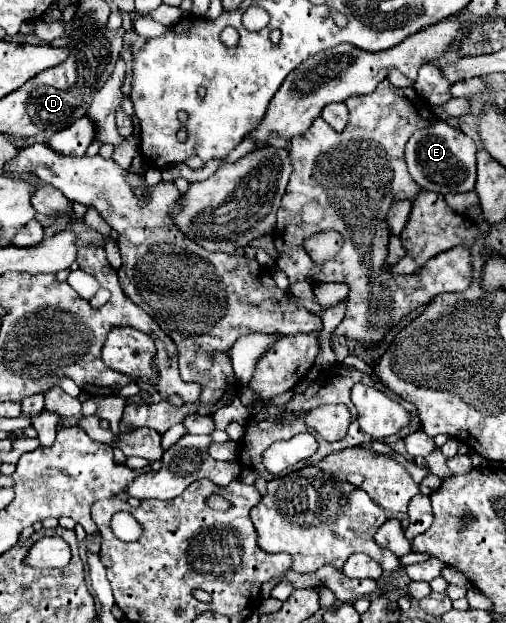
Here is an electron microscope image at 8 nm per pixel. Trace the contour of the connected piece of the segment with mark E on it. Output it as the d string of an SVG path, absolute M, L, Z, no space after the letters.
M438 121L414 131L406 143L406 165L412 179L426 191L458 195L474 189L476 183L476 145L460 129Z

